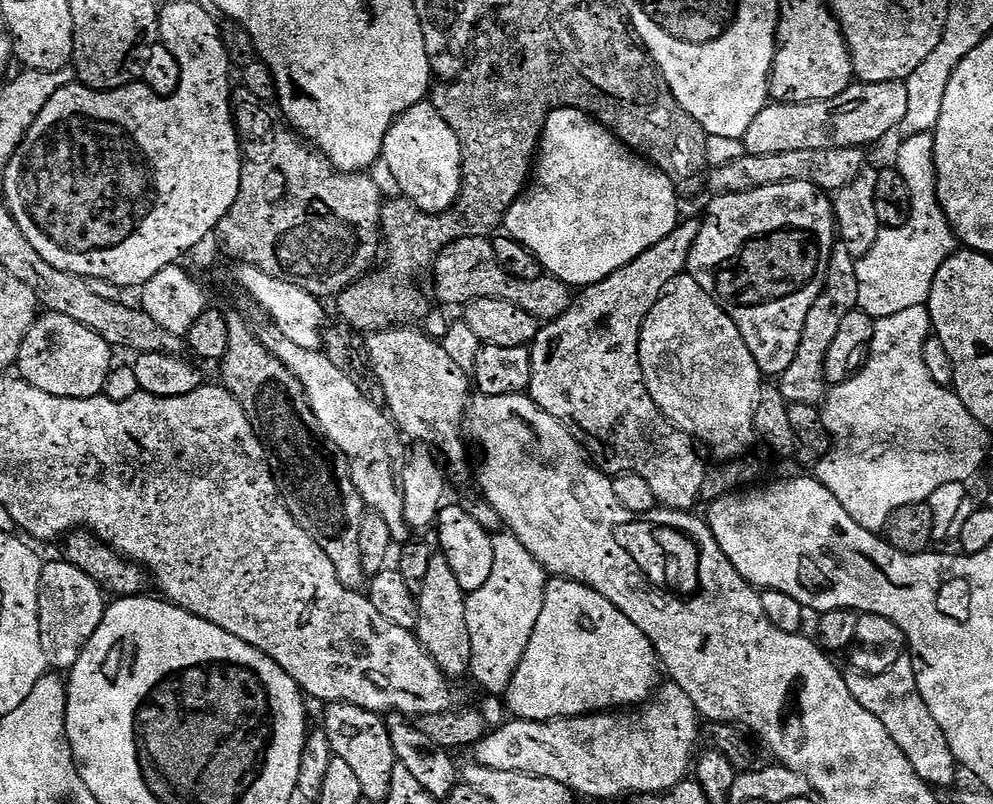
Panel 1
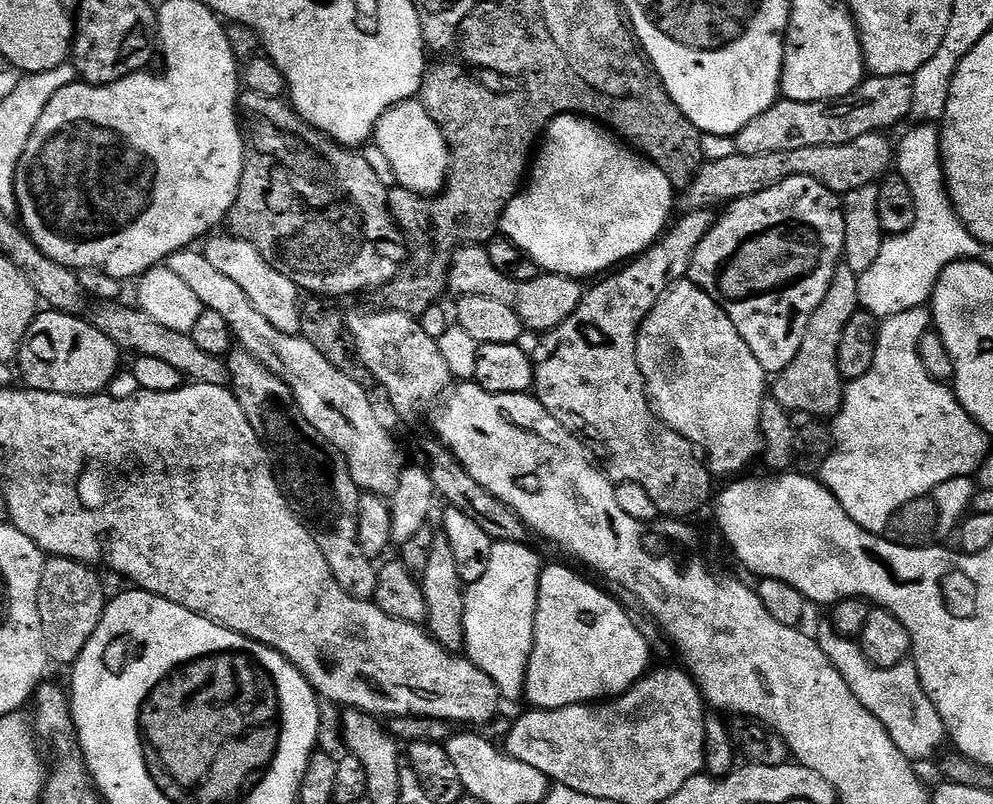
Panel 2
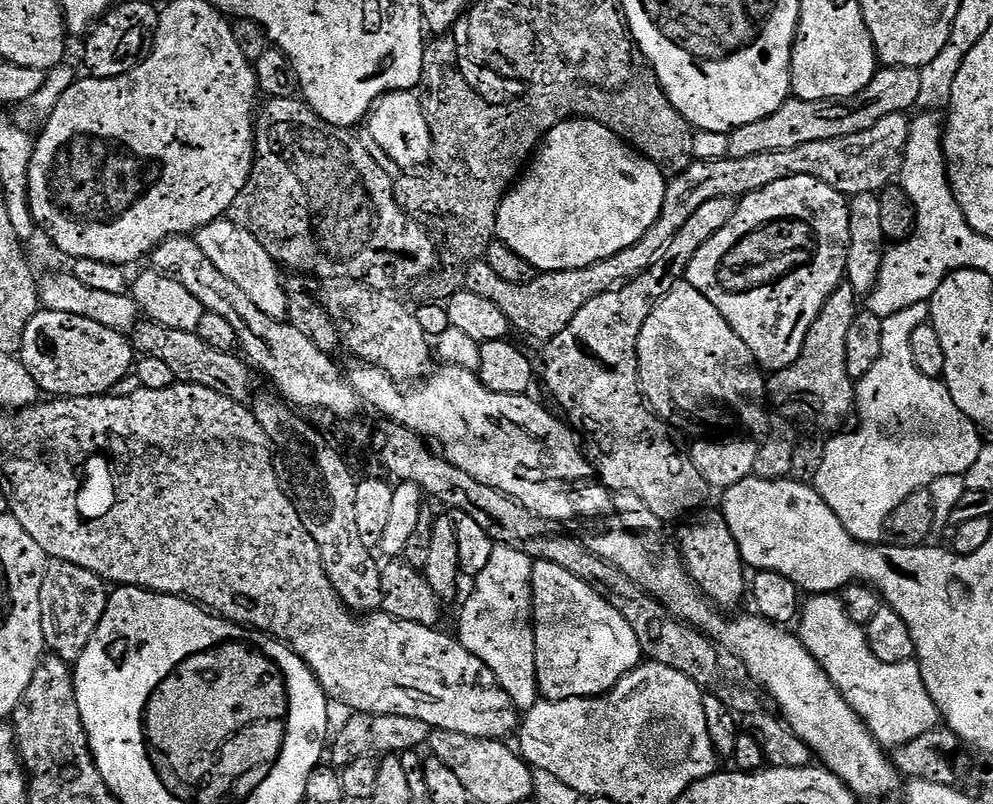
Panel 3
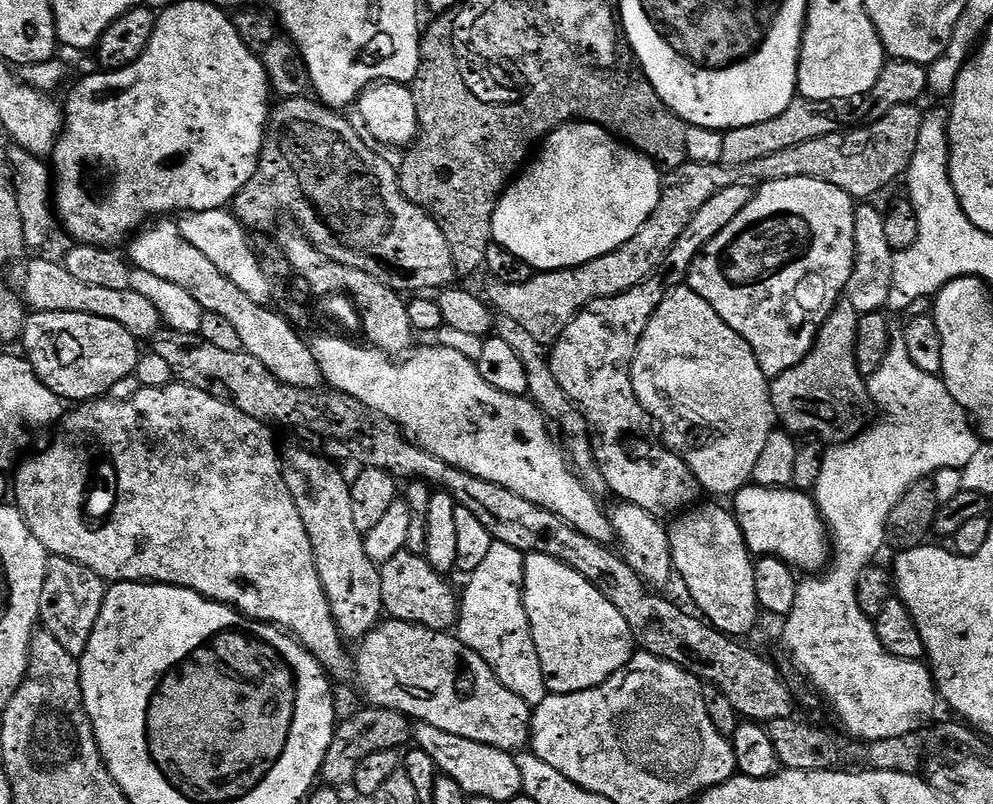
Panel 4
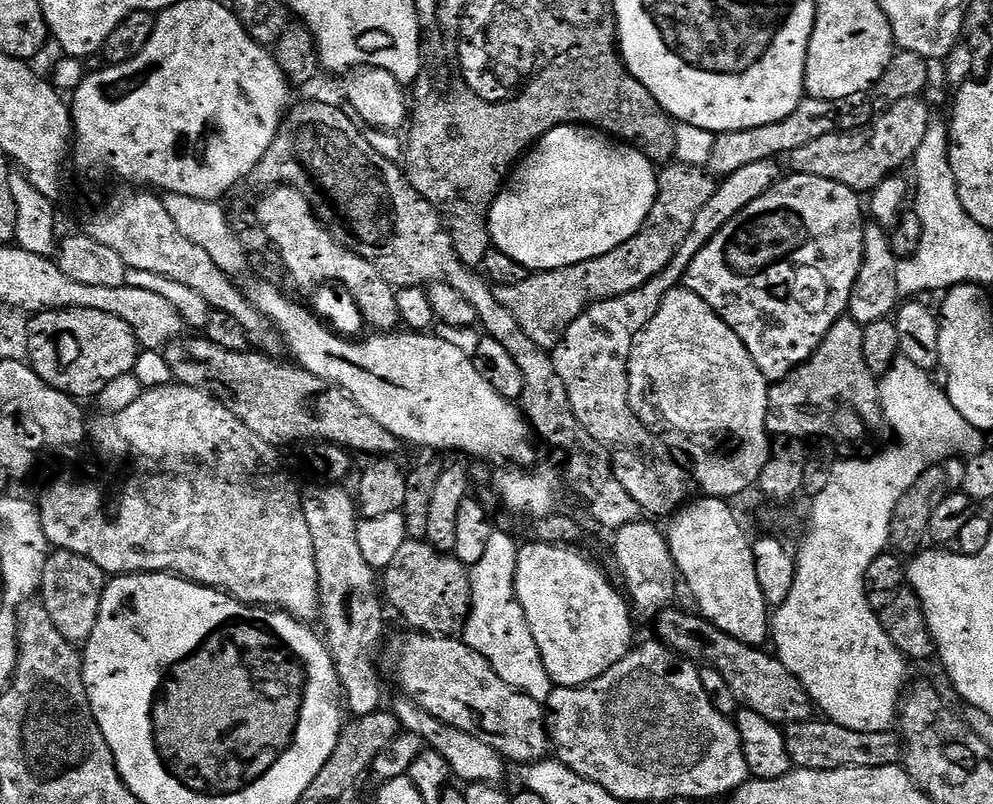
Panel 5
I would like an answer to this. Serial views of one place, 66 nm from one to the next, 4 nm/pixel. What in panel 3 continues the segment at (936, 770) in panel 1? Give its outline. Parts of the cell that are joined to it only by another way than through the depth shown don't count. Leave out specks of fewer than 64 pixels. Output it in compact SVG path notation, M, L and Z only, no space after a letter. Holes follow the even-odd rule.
M816 594L812 600L803 605L798 617L798 635L800 641L810 650L810 654L820 665L822 670L838 686L838 690L846 698L846 702L852 709L864 719L864 725L872 731L879 744L885 749L891 750L902 746L906 742L914 742L914 738L922 738L922 734L933 732L941 723L942 717L939 710L934 706L934 698L926 690L926 682L922 682L920 665L916 660L902 662L901 664L891 664L890 662L880 662L874 655L874 650L870 648L868 633L861 625L852 621L850 614L844 608L843 599L836 594Z

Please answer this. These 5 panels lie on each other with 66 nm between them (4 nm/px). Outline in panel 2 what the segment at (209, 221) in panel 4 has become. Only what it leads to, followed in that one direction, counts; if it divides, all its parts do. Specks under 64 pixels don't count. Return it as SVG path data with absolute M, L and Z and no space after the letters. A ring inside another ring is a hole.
M212 234L207 237L202 248L204 256L210 258L212 265L221 274L226 274L226 278L230 278L246 293L246 298L250 298L250 302L254 302L254 307L262 313L262 318L266 318L266 322L272 323L284 334L299 333L302 323L301 293L296 284L290 282L290 278L286 278L286 274L274 270L274 266L270 266L270 262L266 262L266 258L262 258L262 254L258 254L258 250L250 242L231 234L216 235L220 234Z

